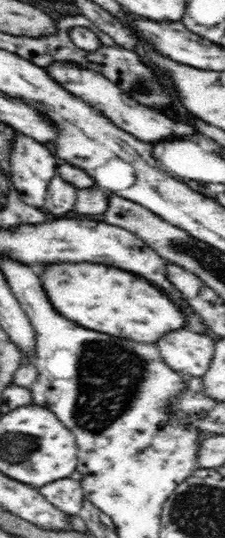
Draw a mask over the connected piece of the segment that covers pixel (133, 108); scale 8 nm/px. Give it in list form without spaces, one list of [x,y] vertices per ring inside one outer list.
[[[52,62],[52,65],[46,69],[48,75],[54,81],[65,89],[70,91],[74,97],[80,97],[82,101],[86,101],[90,107],[94,107],[96,111],[100,111],[102,115],[106,115],[108,119],[118,127],[133,135],[136,139],[140,139],[146,143],[156,143],[164,138],[181,138],[182,136],[189,136],[196,131],[186,123],[176,123],[175,120],[168,119],[166,115],[160,115],[162,111],[152,108],[144,107],[140,103],[136,103],[132,97],[128,97],[122,89],[118,89],[118,85],[114,85],[110,79],[106,79],[104,75],[84,69],[80,65],[74,63]]]

